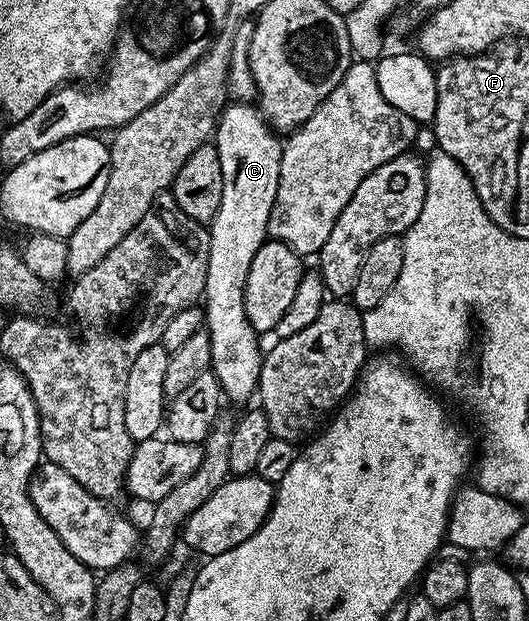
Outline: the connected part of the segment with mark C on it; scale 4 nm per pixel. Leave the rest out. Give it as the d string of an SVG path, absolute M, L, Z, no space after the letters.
M231 104L220 113L215 127L213 144L221 160L221 208L209 224L207 248L207 279L205 280L205 329L211 338L211 370L217 376L224 395L235 402L252 401L259 385L260 335L255 333L245 316L245 280L249 276L249 264L257 256L257 248L268 241L267 225L269 212L273 212L273 200L277 200L277 184L281 176L281 156L283 142L280 135L267 124L266 118L254 105Z

